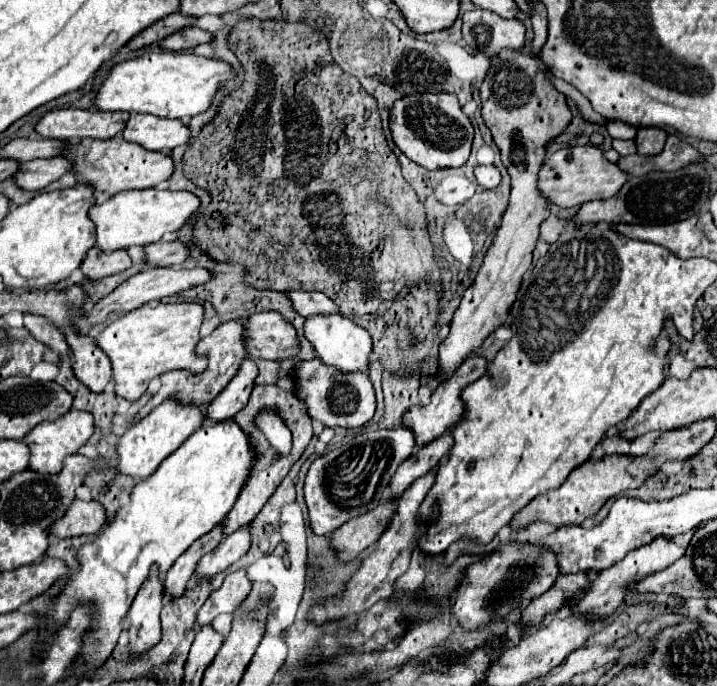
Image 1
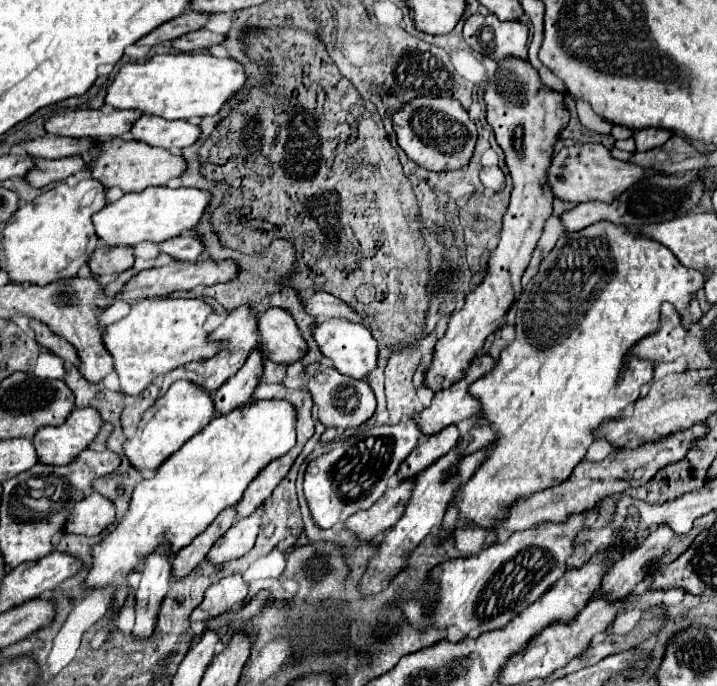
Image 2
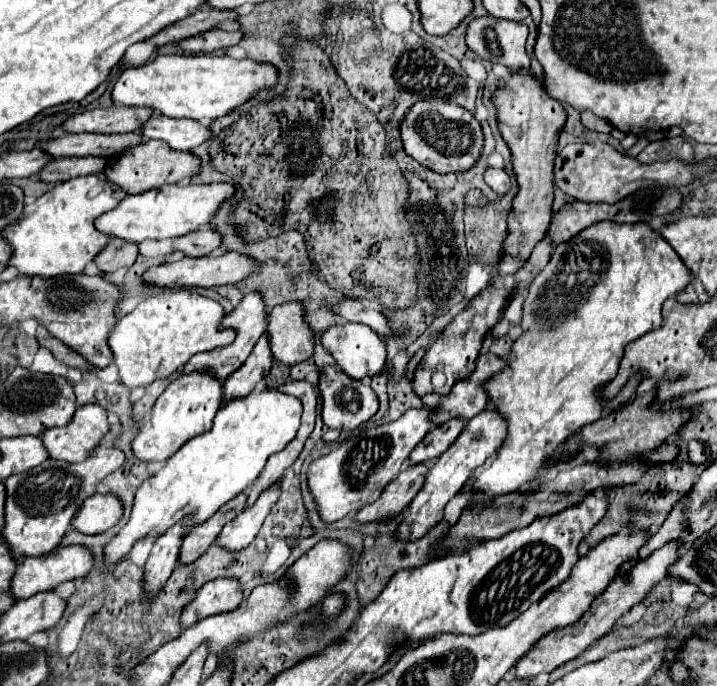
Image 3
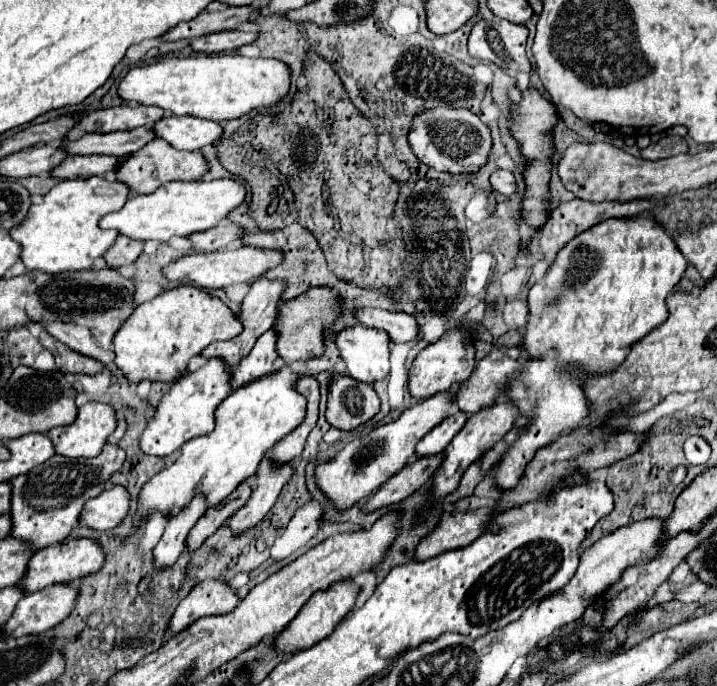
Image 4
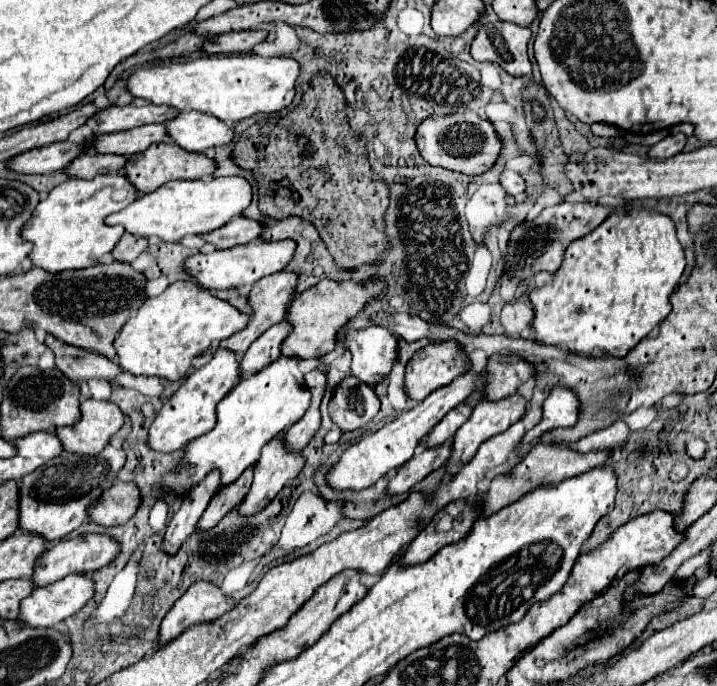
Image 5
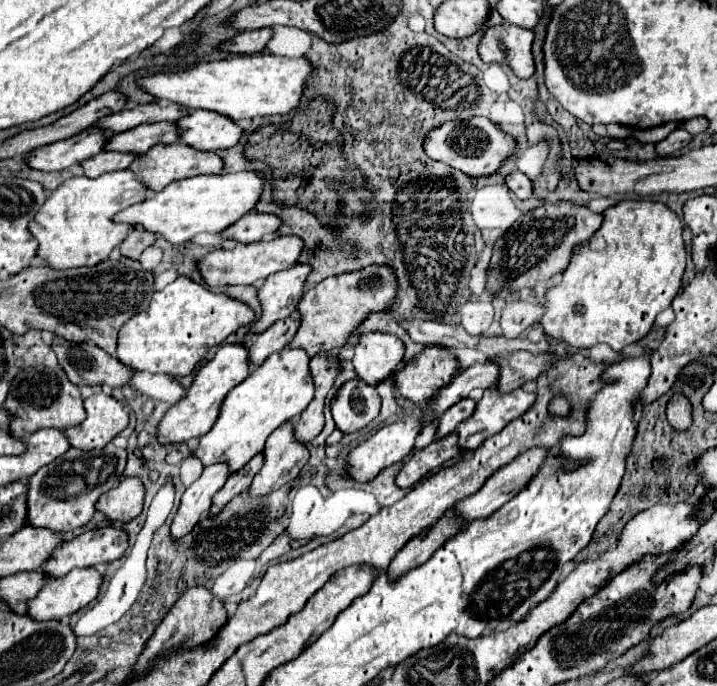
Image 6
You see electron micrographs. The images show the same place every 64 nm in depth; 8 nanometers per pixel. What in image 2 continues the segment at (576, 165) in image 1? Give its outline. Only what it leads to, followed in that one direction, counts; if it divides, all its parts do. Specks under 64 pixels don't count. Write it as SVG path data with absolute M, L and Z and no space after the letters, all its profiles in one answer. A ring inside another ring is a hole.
M590 142L590 144L572 144L562 148L558 154L552 156L550 168L546 172L546 182L554 194L554 198L560 198L564 202L590 202L590 200L600 200L608 202L620 196L626 188L636 184L636 180L644 178L646 172L640 170L638 166L626 164L622 160L614 160L610 156L610 150L604 148L602 144Z

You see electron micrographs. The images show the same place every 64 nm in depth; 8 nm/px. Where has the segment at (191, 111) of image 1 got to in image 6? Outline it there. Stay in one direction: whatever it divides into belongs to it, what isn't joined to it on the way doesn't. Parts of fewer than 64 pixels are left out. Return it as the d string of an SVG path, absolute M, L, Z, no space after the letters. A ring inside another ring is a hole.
M272 54L232 56L214 62L198 62L178 72L158 72L136 78L136 84L156 100L168 100L188 110L212 110L234 122L256 116L276 116L292 112L302 98L302 88L310 76L306 58L286 58Z

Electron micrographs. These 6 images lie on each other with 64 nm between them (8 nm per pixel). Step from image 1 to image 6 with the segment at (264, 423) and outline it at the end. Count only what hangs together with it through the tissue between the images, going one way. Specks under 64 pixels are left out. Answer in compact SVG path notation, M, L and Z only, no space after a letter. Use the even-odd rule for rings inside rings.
M284 348L272 354L262 366L258 366L246 380L228 392L220 406L220 416L212 430L200 436L198 446L192 450L202 466L224 462L228 472L242 470L256 454L264 450L266 438L282 424L294 420L312 402L314 388L310 378L310 356L304 350Z

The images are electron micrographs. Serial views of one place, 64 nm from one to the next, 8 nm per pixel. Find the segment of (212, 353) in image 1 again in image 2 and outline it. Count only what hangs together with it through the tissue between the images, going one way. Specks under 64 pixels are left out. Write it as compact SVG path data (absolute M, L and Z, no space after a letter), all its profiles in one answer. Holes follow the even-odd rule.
M240 306L238 310L230 312L226 322L222 326L218 326L210 336L210 342L226 342L226 346L222 350L218 350L218 354L202 364L186 364L182 368L176 368L168 374L164 374L164 382L160 388L160 396L164 396L168 392L168 388L176 382L176 380L188 380L196 386L200 386L206 392L216 392L230 376L234 376L238 372L238 368L242 368L242 364L246 362L246 358L250 356L250 352L254 350L256 342L258 342L258 332L256 332L256 314L252 314L252 310L248 306Z

